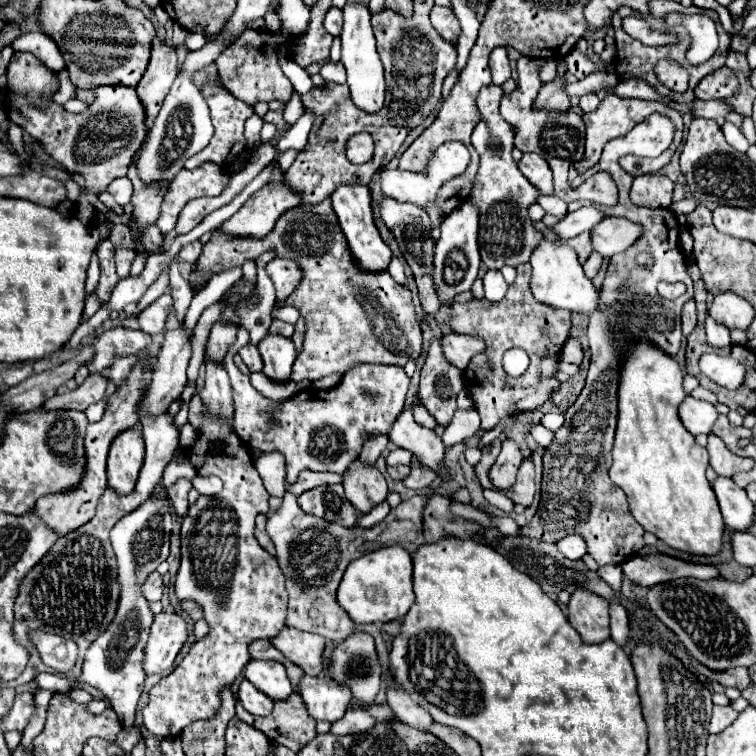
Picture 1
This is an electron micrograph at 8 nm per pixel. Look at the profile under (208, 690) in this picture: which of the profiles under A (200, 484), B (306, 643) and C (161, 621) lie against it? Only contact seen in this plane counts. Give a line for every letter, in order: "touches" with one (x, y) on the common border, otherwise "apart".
A: touches (220, 482)
B: touches (277, 632)
C: touches (167, 672)

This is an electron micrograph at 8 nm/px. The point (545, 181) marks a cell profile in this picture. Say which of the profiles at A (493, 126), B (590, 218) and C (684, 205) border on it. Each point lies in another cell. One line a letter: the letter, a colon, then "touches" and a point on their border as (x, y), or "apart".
A: touches (528, 179)
B: apart
C: apart

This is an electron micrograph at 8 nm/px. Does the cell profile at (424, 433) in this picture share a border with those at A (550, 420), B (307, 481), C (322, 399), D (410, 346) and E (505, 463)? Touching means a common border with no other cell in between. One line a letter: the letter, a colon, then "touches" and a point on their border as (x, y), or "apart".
A: apart
B: apart
C: touches (393, 420)
D: apart
E: apart

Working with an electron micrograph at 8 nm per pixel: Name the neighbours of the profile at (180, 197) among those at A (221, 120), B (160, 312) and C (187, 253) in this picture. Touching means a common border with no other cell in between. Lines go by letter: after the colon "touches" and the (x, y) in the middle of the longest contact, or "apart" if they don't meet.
A: touches (206, 162)
B: apart
C: apart

